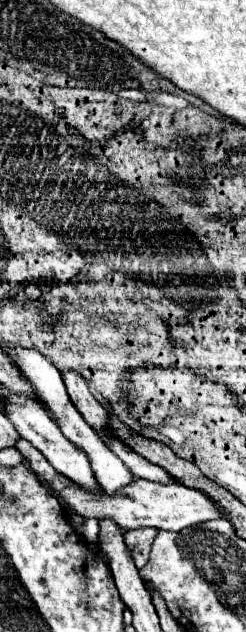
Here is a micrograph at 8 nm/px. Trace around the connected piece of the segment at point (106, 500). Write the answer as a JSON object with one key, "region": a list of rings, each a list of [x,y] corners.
{"region":[[[20,439],[16,443],[16,447],[24,455],[24,459],[32,465],[32,469],[38,475],[42,475],[66,499],[66,503],[78,515],[82,515],[86,519],[88,517],[94,517],[94,519],[112,517],[112,521],[116,521],[124,529],[154,527],[154,529],[166,529],[166,531],[180,531],[190,525],[198,525],[198,523],[204,523],[210,519],[224,517],[202,491],[184,487],[180,483],[162,485],[162,483],[136,479],[136,481],[132,481],[132,485],[128,485],[128,489],[124,489],[124,493],[120,493],[120,497],[108,497],[108,493],[104,493],[102,489],[100,489],[100,493],[84,493],[84,489],[80,489],[78,485],[72,485],[72,481],[68,481],[68,477],[60,477],[60,473],[56,473],[56,469],[52,469],[52,465],[48,465],[48,461],[44,461],[44,455],[34,445],[30,445],[26,439]]]}

